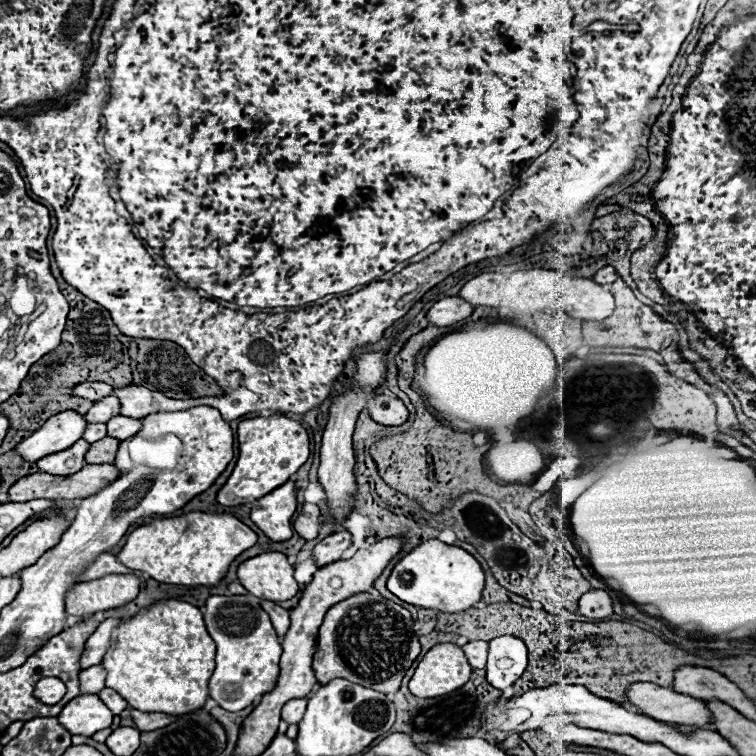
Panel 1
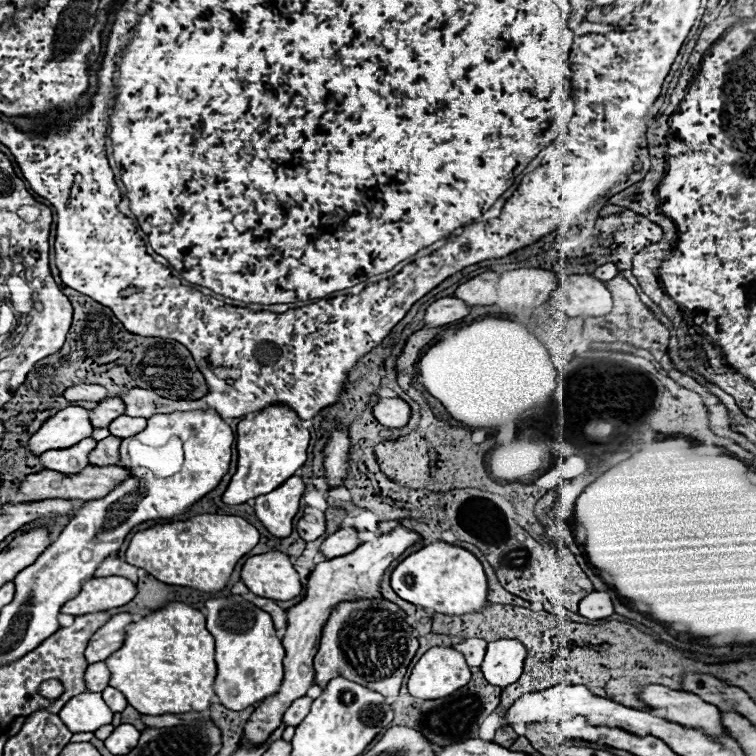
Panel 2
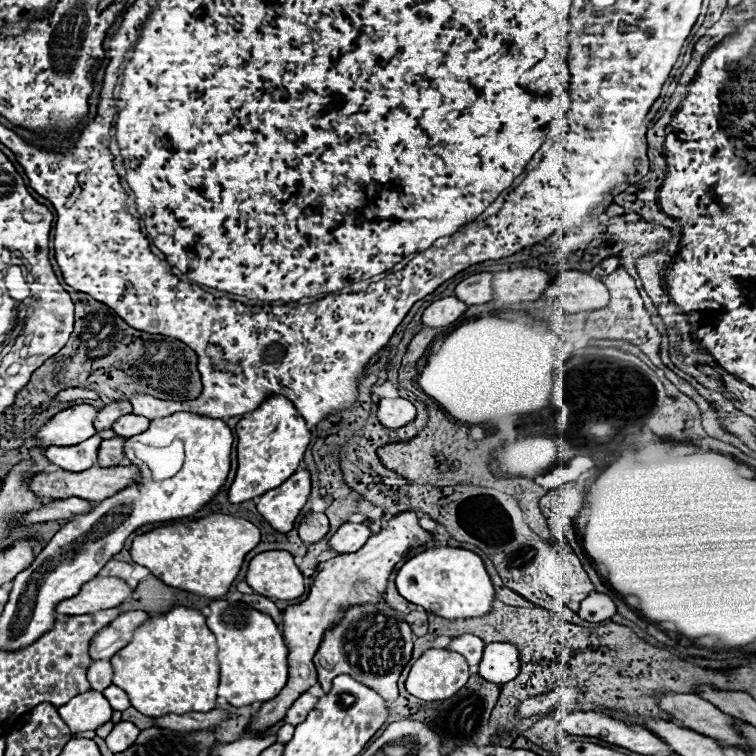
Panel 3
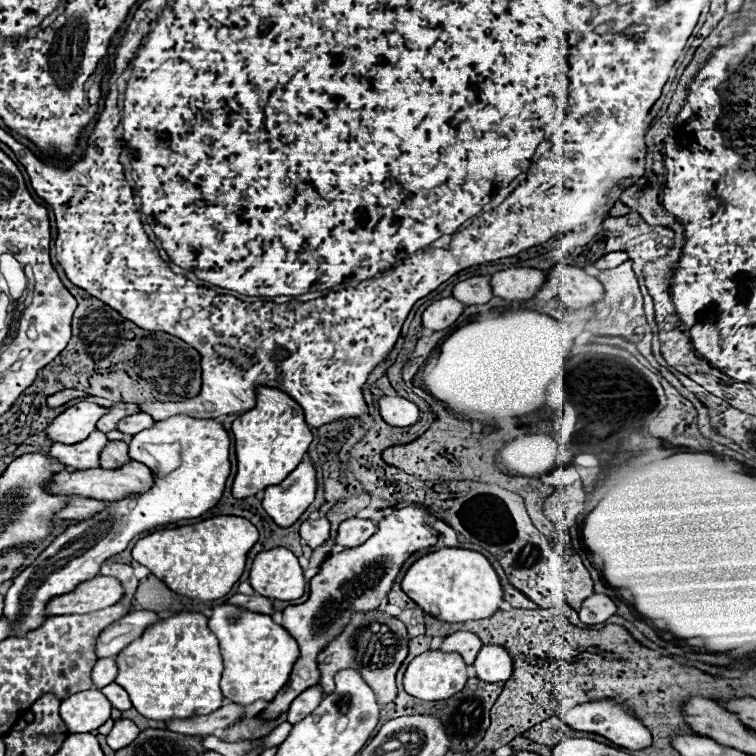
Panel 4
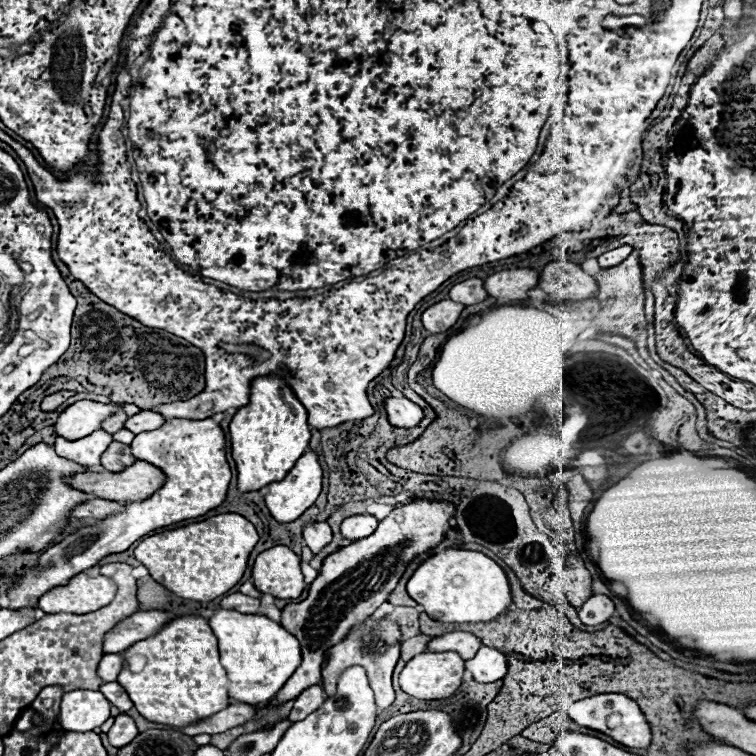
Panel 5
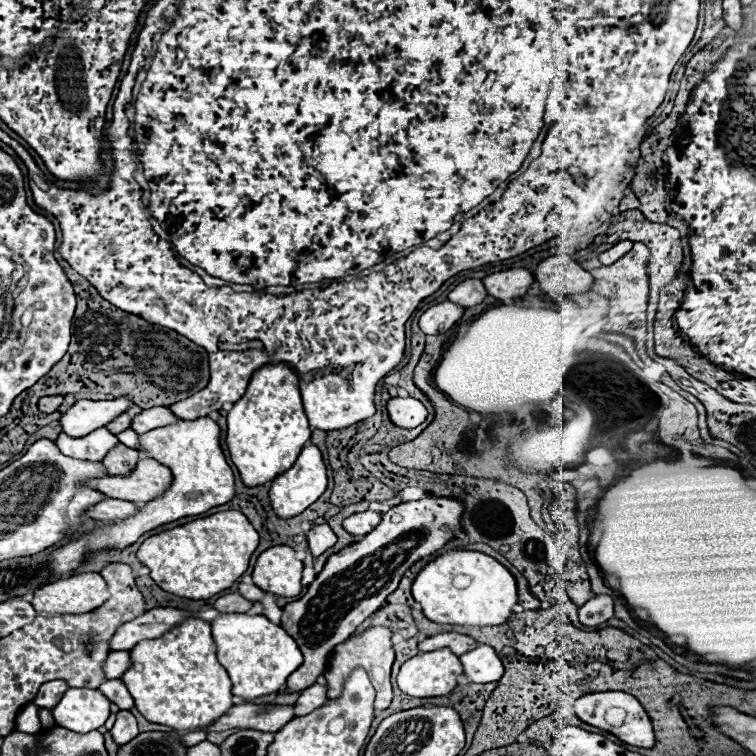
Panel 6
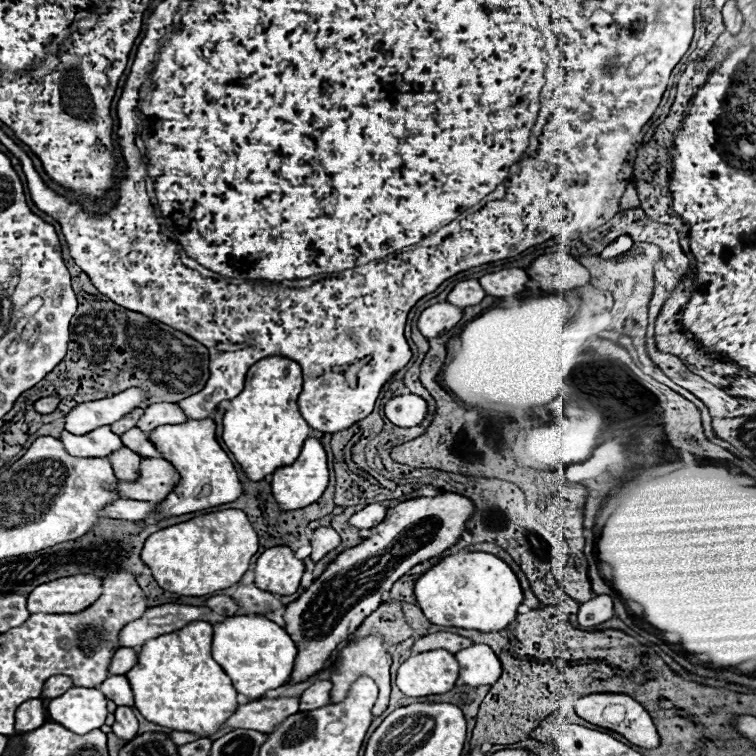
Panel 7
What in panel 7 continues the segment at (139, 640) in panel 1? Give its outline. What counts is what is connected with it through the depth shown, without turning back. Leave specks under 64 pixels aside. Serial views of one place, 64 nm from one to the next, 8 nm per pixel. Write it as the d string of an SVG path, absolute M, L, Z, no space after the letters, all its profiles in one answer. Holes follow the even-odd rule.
M194 620L184 628L146 640L138 650L136 666L126 672L132 686L136 708L154 724L210 736L234 714L236 690L224 670L212 658L212 624Z

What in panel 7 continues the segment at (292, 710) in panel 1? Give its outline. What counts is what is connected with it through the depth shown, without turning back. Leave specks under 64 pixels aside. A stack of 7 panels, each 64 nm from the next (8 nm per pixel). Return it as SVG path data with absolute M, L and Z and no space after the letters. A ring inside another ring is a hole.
M328 680L314 682L302 696L300 696L300 712L316 710L320 706L326 706L330 702L330 690L332 684Z

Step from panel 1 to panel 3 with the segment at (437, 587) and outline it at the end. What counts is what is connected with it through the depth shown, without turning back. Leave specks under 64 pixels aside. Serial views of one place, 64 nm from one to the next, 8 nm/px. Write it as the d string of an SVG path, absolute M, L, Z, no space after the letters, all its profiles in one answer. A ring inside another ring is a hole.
M434 546L416 554L396 572L394 584L408 602L442 618L474 618L488 614L494 602L494 586L484 562L478 554L464 548Z

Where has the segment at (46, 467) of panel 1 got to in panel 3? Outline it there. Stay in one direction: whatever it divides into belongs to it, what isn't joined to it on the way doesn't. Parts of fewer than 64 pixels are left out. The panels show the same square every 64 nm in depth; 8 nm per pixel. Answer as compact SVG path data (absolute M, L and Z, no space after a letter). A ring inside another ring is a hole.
M94 434L92 438L76 444L76 446L50 446L46 448L44 456L50 464L56 464L58 468L66 472L82 472L96 464L96 450L100 446L102 438Z

